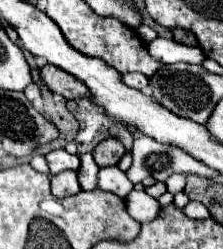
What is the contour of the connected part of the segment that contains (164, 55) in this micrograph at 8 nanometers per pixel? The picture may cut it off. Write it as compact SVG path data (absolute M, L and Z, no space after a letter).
M159 36L147 44L147 50L155 60L161 60L163 64L175 64L175 62L201 64L205 60L201 48L187 48L175 40L167 40Z

